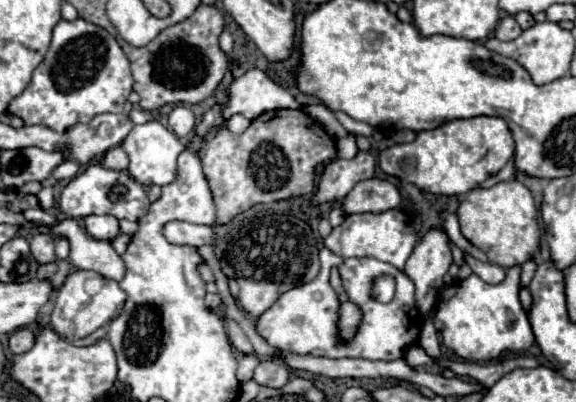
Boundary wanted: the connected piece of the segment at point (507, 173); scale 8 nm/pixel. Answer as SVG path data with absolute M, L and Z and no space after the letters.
M514 157L504 165L504 169L498 173L498 175L494 175L494 177L490 177L490 179L486 179L480 187L492 187L494 183L500 183L500 181L508 181L508 179L512 179L514 177Z

